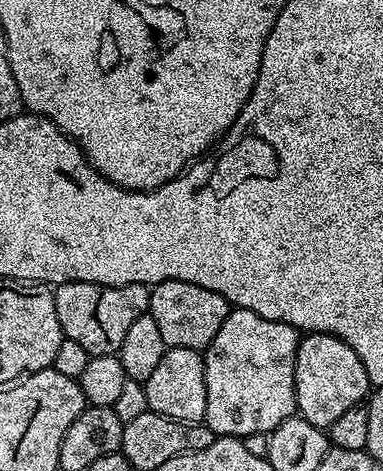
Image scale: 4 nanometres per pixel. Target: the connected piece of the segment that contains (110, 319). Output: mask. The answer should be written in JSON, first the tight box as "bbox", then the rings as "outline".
{"bbox":[54,282,151,356],"outline":[[[66,282],[54,287],[57,320],[61,320],[64,338],[77,340],[89,356],[96,354],[118,355],[122,341],[133,322],[148,313],[151,296],[141,282],[124,286],[102,286],[88,282]]]}

